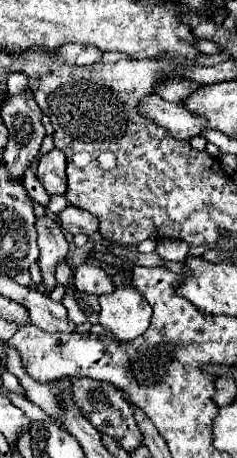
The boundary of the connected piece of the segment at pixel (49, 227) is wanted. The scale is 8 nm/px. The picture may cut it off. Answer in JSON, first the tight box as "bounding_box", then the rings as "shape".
{"bounding_box":[37,218,69,292],"shape":[[[39,218],[37,220],[37,244],[41,250],[39,258],[39,268],[43,276],[43,286],[51,292],[57,282],[55,282],[55,268],[67,260],[69,254],[69,244],[61,232],[61,226],[53,218]]]}

